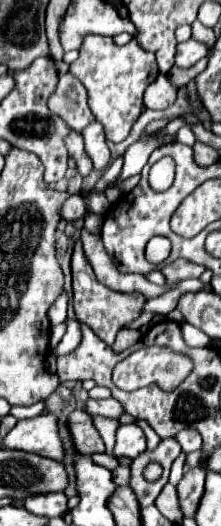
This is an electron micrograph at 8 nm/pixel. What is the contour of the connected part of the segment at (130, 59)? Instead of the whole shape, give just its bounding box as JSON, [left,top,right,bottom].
[70,35,158,143]

